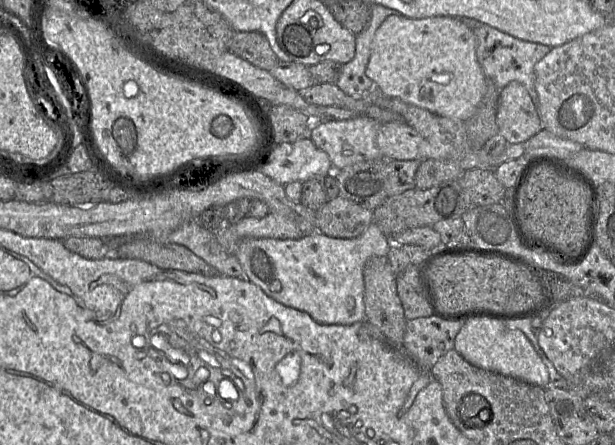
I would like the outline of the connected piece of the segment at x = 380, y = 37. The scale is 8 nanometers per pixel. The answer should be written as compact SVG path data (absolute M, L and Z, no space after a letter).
M388 16L376 31L366 75L388 97L399 98L408 104L462 122L475 114L487 90L487 77L477 58L476 37L472 29L461 19L449 16Z

